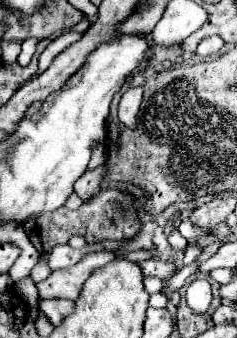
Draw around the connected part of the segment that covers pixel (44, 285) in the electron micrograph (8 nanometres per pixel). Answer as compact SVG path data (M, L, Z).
M113 252L87 254L75 266L51 272L51 276L47 280L37 284L39 296L41 298L69 298L69 300L77 300L79 292L83 290L83 284L91 276L91 272L95 272L95 268L105 266L109 260L113 260Z

